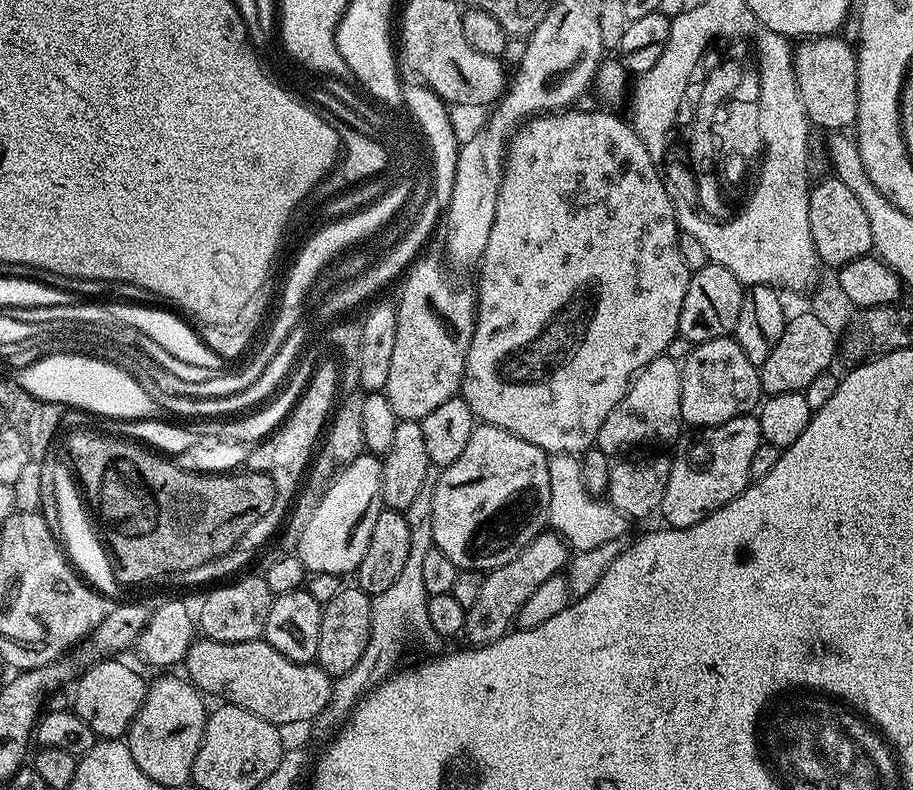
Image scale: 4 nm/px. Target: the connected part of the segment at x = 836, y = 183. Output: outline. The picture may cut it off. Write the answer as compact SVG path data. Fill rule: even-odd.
M835 178L813 183L808 193L808 213L810 214L810 234L814 238L814 250L821 265L828 264L833 270L839 270L850 262L869 255L872 252L870 218L858 202L855 187Z

